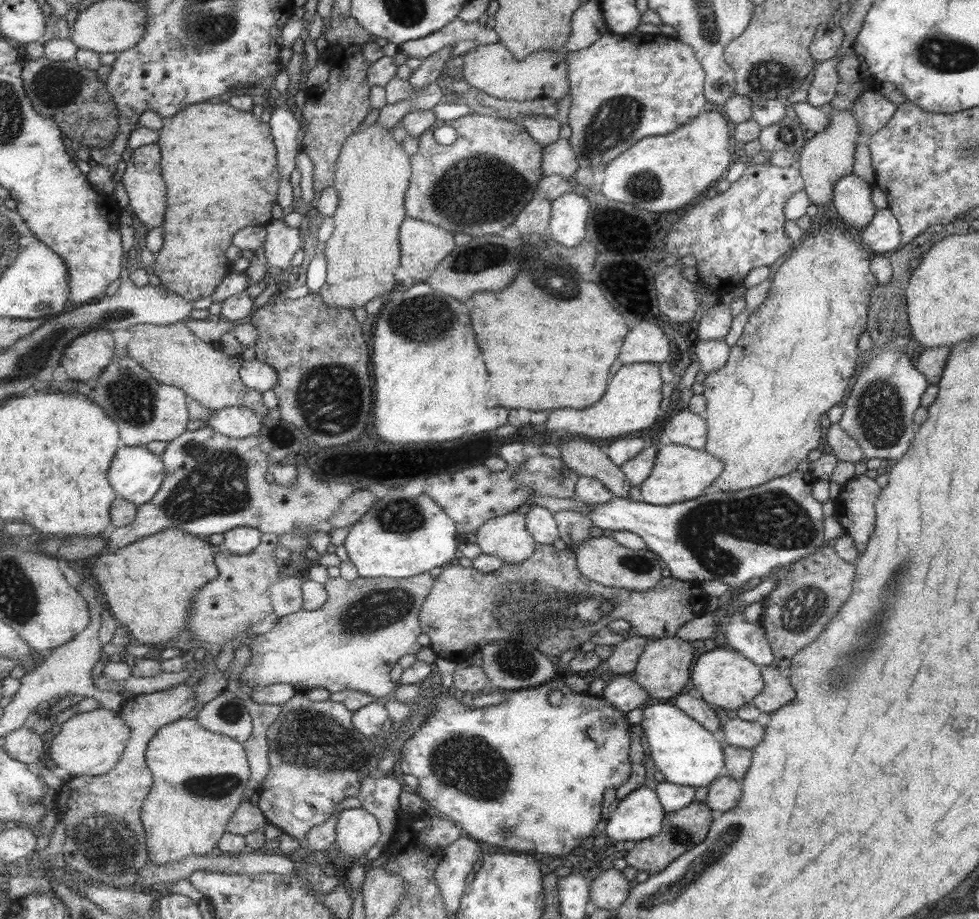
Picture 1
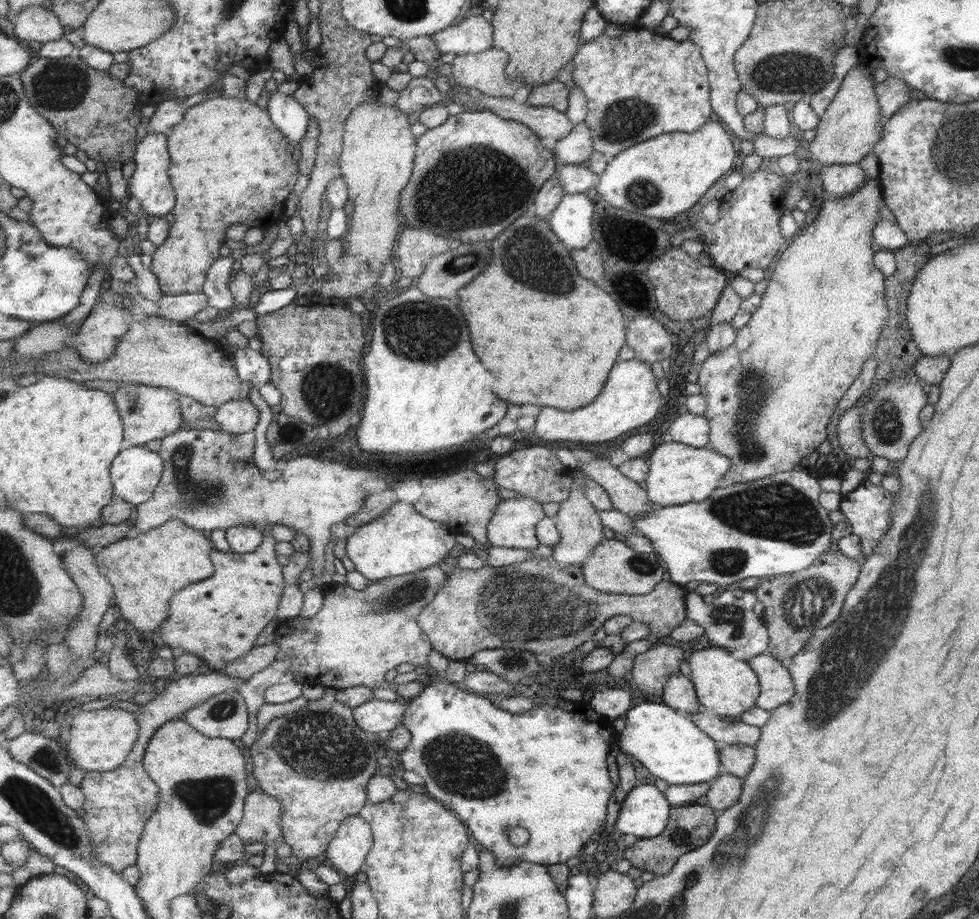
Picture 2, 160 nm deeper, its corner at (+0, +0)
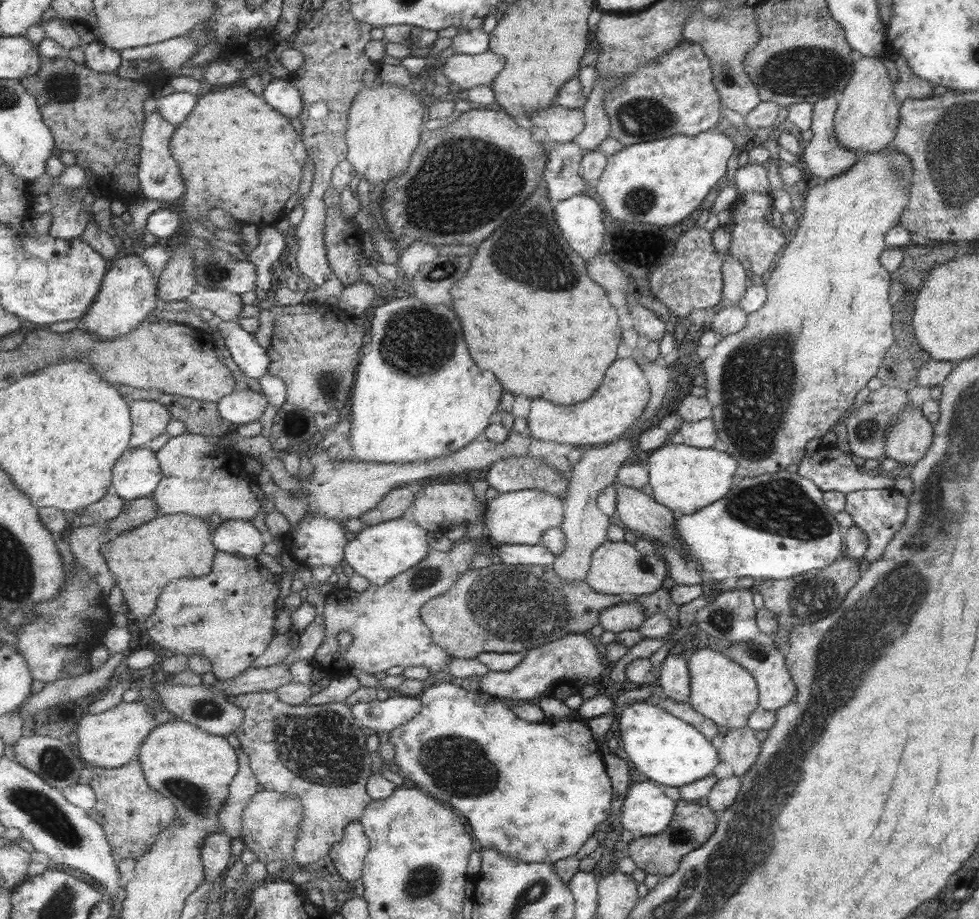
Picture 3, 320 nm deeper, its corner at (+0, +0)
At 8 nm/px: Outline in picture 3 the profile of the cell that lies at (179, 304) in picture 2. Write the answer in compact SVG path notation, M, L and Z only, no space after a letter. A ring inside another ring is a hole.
M199 285L195 292L183 300L195 310L206 308L220 317L223 321L237 321L243 312L243 300L240 294L215 290Z

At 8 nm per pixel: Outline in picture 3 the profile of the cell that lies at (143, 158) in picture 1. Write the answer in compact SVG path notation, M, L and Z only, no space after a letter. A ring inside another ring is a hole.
M154 110L146 115L146 124L142 136L142 164L140 165L140 181L142 182L143 196L153 200L161 200L165 204L181 198L187 190L181 166L171 154L170 144L178 125L168 121L159 111Z

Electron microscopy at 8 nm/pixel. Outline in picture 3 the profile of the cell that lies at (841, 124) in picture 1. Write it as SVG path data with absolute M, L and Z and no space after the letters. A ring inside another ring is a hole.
M886 55L869 58L862 56L854 63L853 74L850 82L838 95L838 108L835 114L835 136L842 147L855 151L859 156L865 153L874 153L887 148L894 140L899 125L899 98L894 94L894 84L887 77L887 70L883 66L882 59Z

